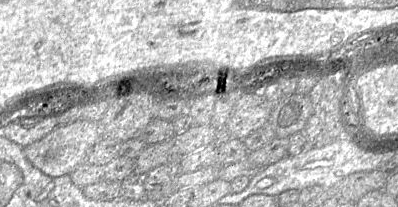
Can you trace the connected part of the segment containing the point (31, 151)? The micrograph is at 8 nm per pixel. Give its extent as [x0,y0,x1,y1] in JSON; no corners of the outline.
[23,120,101,177]

